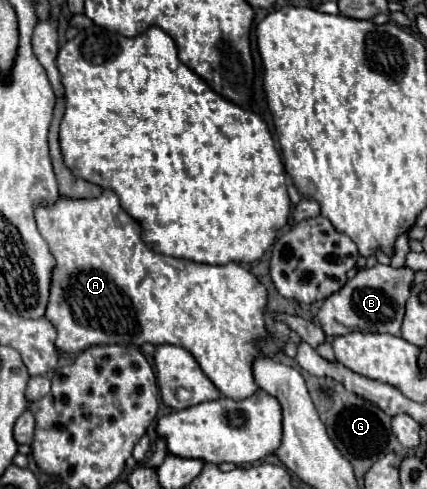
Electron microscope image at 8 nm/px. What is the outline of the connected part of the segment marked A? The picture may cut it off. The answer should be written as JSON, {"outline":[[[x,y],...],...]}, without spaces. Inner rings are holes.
{"outline":[[[102,190],[98,198],[86,200],[60,196],[54,204],[38,204],[34,218],[56,258],[46,318],[58,330],[56,346],[60,350],[82,352],[96,344],[174,344],[194,354],[196,362],[222,396],[242,400],[258,390],[252,376],[252,362],[260,354],[254,348],[254,340],[264,336],[266,288],[256,276],[236,262],[210,266],[156,254],[144,244],[142,226],[128,216],[112,190]]]}

